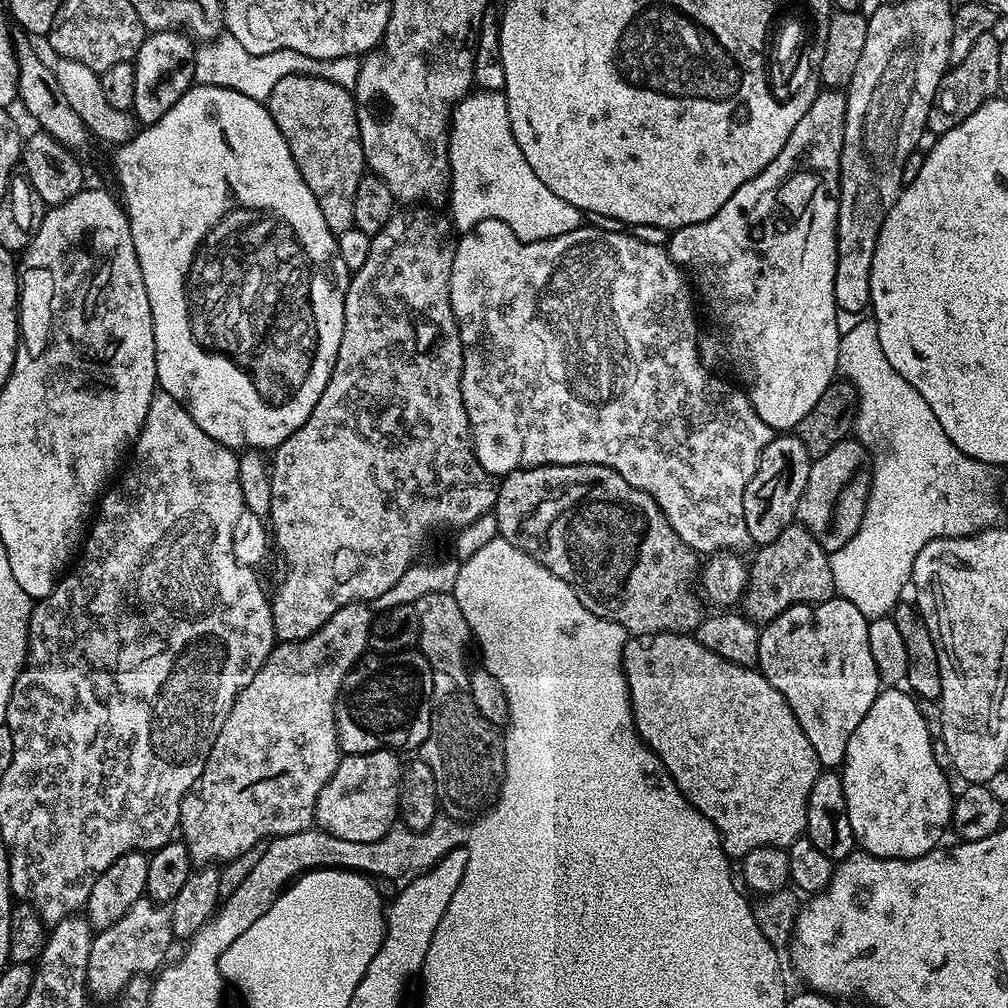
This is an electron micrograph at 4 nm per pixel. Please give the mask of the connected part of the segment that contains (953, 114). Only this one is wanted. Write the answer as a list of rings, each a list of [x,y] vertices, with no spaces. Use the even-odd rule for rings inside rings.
[[[991,32],[982,34],[974,46],[970,46],[970,51],[966,53],[966,58],[962,58],[960,64],[952,64],[945,72],[940,90],[938,93],[938,106],[933,106],[928,111],[927,131],[931,135],[939,138],[945,136],[954,126],[958,126],[974,110],[978,110],[987,100],[993,99],[1000,91],[1000,63],[998,54],[1000,53],[1000,41],[992,37]]]

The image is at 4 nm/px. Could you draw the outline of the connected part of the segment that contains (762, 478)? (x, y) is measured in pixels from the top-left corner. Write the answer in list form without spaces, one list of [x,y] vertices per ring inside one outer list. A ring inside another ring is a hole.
[[[776,434],[762,450],[758,470],[748,485],[742,498],[742,510],[746,514],[746,530],[750,530],[753,545],[763,546],[774,542],[782,530],[786,530],[796,520],[798,498],[806,490],[806,478],[810,478],[812,460],[808,448],[795,434]]]

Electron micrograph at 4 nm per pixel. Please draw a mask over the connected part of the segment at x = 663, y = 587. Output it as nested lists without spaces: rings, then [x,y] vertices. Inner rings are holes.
[[[547,464],[537,468],[521,468],[520,471],[512,472],[499,481],[494,515],[497,518],[499,536],[503,540],[510,542],[510,546],[518,546],[518,550],[530,554],[530,558],[546,566],[550,574],[562,578],[562,582],[566,582],[572,587],[574,594],[578,594],[578,602],[582,602],[582,606],[586,606],[590,614],[598,614],[598,618],[618,622],[618,626],[622,626],[632,636],[657,636],[660,632],[692,634],[706,615],[706,609],[700,605],[701,597],[694,587],[694,581],[698,576],[698,564],[696,568],[698,553],[690,546],[686,546],[682,538],[678,538],[674,526],[670,526],[666,514],[657,506],[654,498],[650,498],[650,494],[630,486],[630,482],[626,482],[626,478],[622,478],[622,474],[618,474],[612,468],[601,464]]]

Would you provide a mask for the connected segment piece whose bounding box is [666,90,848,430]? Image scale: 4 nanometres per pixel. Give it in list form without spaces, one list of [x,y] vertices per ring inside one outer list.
[[[822,90],[814,98],[810,110],[802,114],[802,122],[794,126],[794,134],[782,146],[778,158],[766,166],[750,182],[746,182],[706,222],[698,222],[694,226],[682,226],[671,233],[666,240],[668,257],[690,277],[691,283],[704,295],[708,303],[708,316],[712,319],[712,333],[701,335],[698,341],[700,349],[700,361],[707,364],[709,369],[720,370],[725,364],[736,376],[741,376],[747,385],[748,401],[754,406],[758,418],[766,422],[773,430],[792,430],[796,424],[802,421],[806,414],[810,413],[820,398],[827,394],[827,388],[837,379],[840,363],[838,362],[838,346],[842,335],[842,324],[836,321],[838,309],[834,298],[834,274],[836,273],[836,227],[838,226],[838,214],[840,213],[840,155],[842,154],[842,142],[844,141],[844,123],[846,122],[847,95],[840,90]]]

